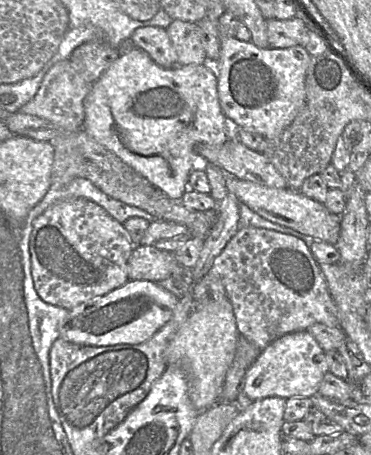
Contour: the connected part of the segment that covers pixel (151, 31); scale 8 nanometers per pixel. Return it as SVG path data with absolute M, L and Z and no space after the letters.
M138 28L132 33L130 42L145 51L161 68L172 69L179 66L177 54L165 28Z

